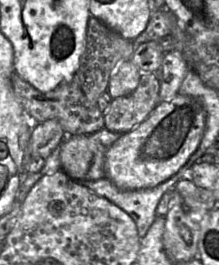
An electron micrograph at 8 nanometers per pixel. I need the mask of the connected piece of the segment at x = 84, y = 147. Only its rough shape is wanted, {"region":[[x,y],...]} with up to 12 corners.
{"region":[[66,135],[62,170],[82,182],[94,157],[89,135]]}

